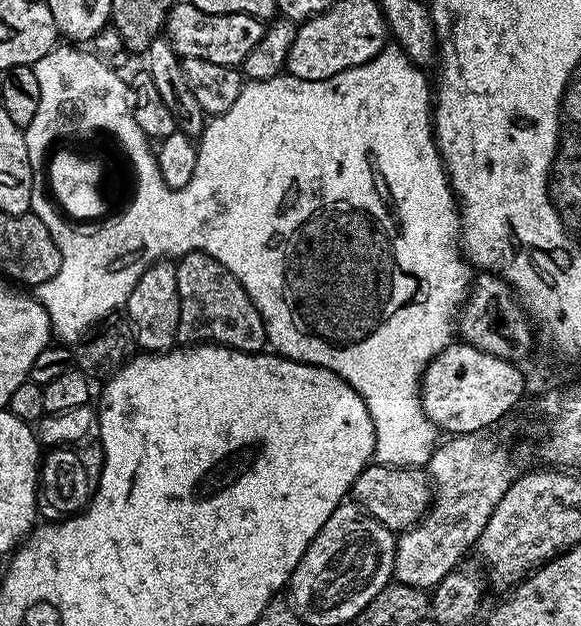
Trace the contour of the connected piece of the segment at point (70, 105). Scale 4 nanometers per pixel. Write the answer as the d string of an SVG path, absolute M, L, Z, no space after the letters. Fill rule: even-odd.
M84 47L68 48L72 49L54 48L50 55L42 55L42 59L38 59L34 67L40 92L38 115L34 115L34 123L30 123L24 130L32 168L31 212L42 219L42 223L46 223L62 255L58 275L34 289L36 300L50 319L55 340L75 343L91 325L115 314L119 310L116 308L119 305L121 308L127 302L140 276L154 262L179 259L197 251L205 253L218 259L218 263L222 263L222 267L226 267L226 271L230 271L230 275L242 283L262 315L268 336L267 344L279 356L334 371L346 379L346 383L350 383L358 395L362 395L374 423L375 464L407 469L427 466L438 445L438 430L420 402L420 378L424 375L424 368L446 346L453 344L454 318L470 288L474 273L462 252L462 222L458 202L456 194L452 192L452 182L448 179L444 160L440 157L440 148L436 145L431 114L434 105L430 100L430 81L424 78L425 70L412 64L402 51L388 47L374 59L358 67L350 67L330 79L311 81L281 75L265 81L248 81L242 87L238 99L234 99L234 107L225 113L215 114L205 124L198 138L198 167L194 167L194 179L190 179L186 187L171 189L166 187L158 171L155 152L151 148L148 150L149 138L145 137L138 123L134 123L129 82L123 81L108 66L111 64L95 52ZM116 197L124 197L124 210L117 217Z

